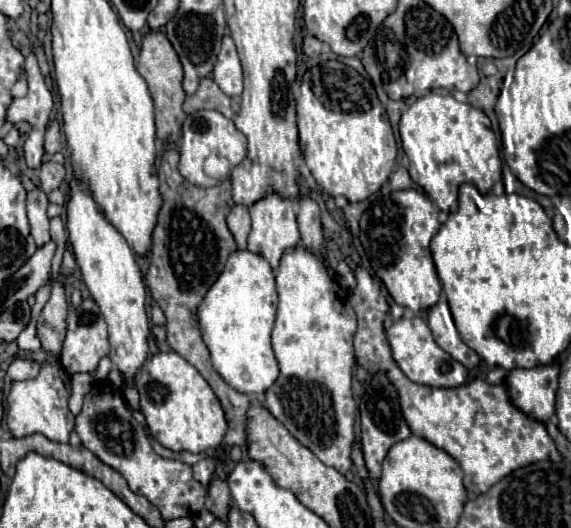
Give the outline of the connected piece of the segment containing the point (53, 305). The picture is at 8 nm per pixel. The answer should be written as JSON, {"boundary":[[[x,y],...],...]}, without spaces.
{"boundary":[[[53,278],[51,296],[37,322],[37,334],[43,344],[43,350],[55,358],[61,356],[61,346],[65,342],[67,314],[69,314],[69,302],[65,296],[65,288],[57,278]]]}

